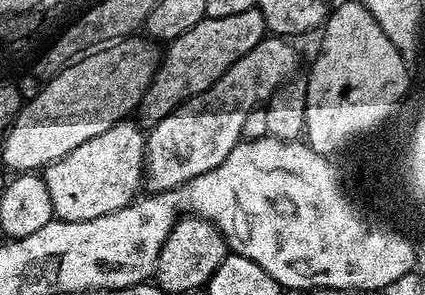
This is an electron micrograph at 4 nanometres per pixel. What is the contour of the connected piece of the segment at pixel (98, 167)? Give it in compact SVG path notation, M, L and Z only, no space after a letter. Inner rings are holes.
M128 118L119 120L110 126L110 130L98 134L98 138L90 138L90 142L74 146L70 154L43 169L55 219L86 222L90 218L102 218L102 214L127 208L137 199L144 182L146 132L139 123L131 124L130 121Z

